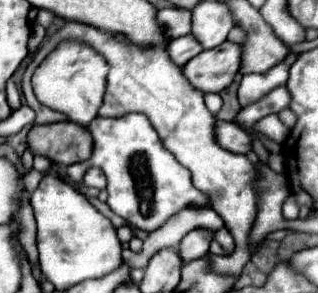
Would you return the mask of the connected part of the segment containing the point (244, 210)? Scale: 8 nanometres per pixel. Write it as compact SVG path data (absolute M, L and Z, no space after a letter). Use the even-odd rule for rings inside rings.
M66 21L44 45L36 51L32 61L28 63L21 80L21 89L26 97L26 103L36 111L34 123L56 123L66 121L62 113L56 113L44 105L38 103L38 99L32 93L30 77L38 63L64 39L80 39L92 45L98 53L102 53L110 65L108 73L108 87L104 95L104 105L100 107L102 117L118 117L132 111L144 113L154 129L158 131L162 143L166 149L178 159L180 165L184 165L192 173L192 183L202 193L210 195L212 209L224 219L226 229L232 233L236 241L236 249L228 257L212 257L210 259L210 271L216 275L230 275L238 277L242 267L250 261L252 249L248 249L248 233L252 227L252 221L256 217L256 191L252 187L254 179L254 165L246 159L246 155L236 155L226 149L222 149L214 139L214 115L204 105L204 93L190 87L186 83L186 77L182 75L182 69L174 65L166 53L164 47L138 47L130 43L124 35L118 33L106 33L102 29L90 27L86 23L78 21Z

